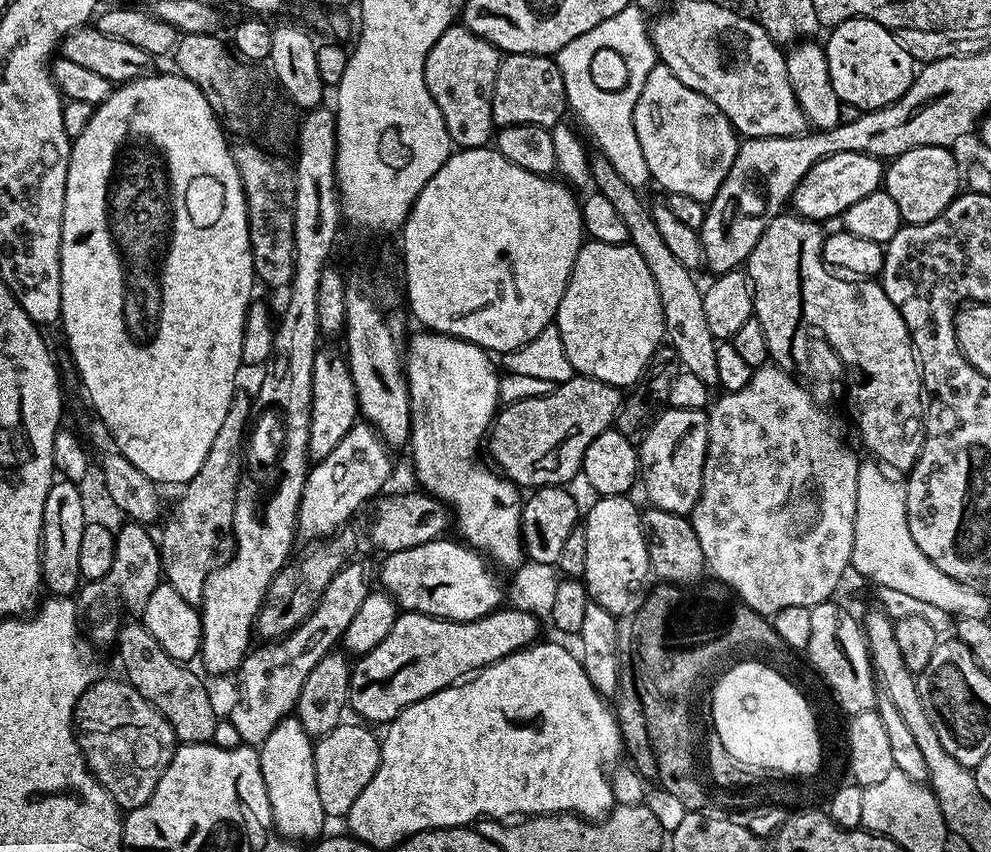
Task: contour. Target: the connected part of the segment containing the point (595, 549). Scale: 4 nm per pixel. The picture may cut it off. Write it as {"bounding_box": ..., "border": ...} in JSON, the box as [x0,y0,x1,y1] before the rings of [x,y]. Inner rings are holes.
{"bounding_box":[582,495,650,618],"border":[[[627,495],[602,496],[593,499],[592,509],[587,509],[582,520],[582,527],[586,534],[586,570],[583,574],[584,586],[588,590],[589,601],[602,610],[610,610],[610,614],[617,618],[631,617],[644,605],[650,591],[650,569],[648,566],[648,551],[644,541],[644,531],[640,525],[641,509]]]}

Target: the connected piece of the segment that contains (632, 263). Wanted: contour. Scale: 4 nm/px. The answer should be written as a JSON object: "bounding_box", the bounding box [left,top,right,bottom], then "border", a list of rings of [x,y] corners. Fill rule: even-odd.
{"bounding_box":[554,239,666,390],"border":[[[589,239],[580,245],[570,282],[562,294],[562,302],[558,302],[554,323],[558,334],[562,334],[562,346],[566,346],[566,358],[570,358],[573,373],[601,380],[621,390],[635,385],[645,375],[652,357],[666,340],[658,286],[654,286],[654,277],[646,261],[631,242],[611,244]]]}

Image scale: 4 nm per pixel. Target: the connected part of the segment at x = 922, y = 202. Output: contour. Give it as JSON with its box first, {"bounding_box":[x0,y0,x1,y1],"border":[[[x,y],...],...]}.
{"bounding_box":[882,146,962,224],"border":[[[918,146],[914,150],[906,150],[906,154],[893,156],[885,167],[882,188],[883,191],[890,194],[890,198],[894,198],[894,202],[898,206],[898,214],[904,224],[930,222],[934,218],[938,218],[938,214],[942,214],[942,210],[946,210],[946,206],[950,206],[950,202],[956,199],[962,188],[962,168],[956,165],[952,151],[951,147]]]}

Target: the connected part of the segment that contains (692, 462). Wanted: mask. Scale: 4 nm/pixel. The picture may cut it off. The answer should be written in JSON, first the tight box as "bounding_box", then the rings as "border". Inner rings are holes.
{"bounding_box":[638,407,708,516],"border":[[[665,407],[656,420],[648,427],[648,432],[638,444],[638,476],[648,495],[647,503],[654,508],[661,508],[679,516],[688,516],[700,497],[704,483],[704,463],[708,453],[708,413],[703,408],[698,410],[678,410]]]}

